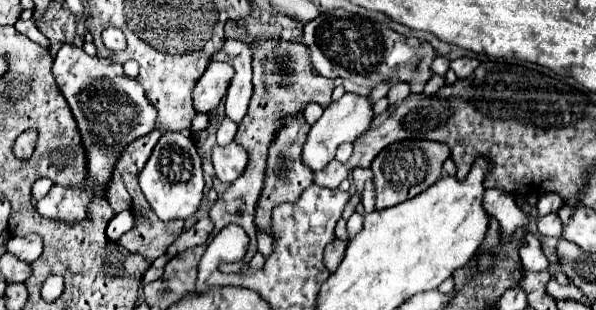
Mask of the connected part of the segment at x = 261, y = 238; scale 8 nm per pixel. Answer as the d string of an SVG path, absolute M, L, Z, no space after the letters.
M256 231L256 235L258 235L258 251L264 255L264 257L268 257L270 255L270 251L272 251L272 237L268 235L268 233L264 233L264 231Z

